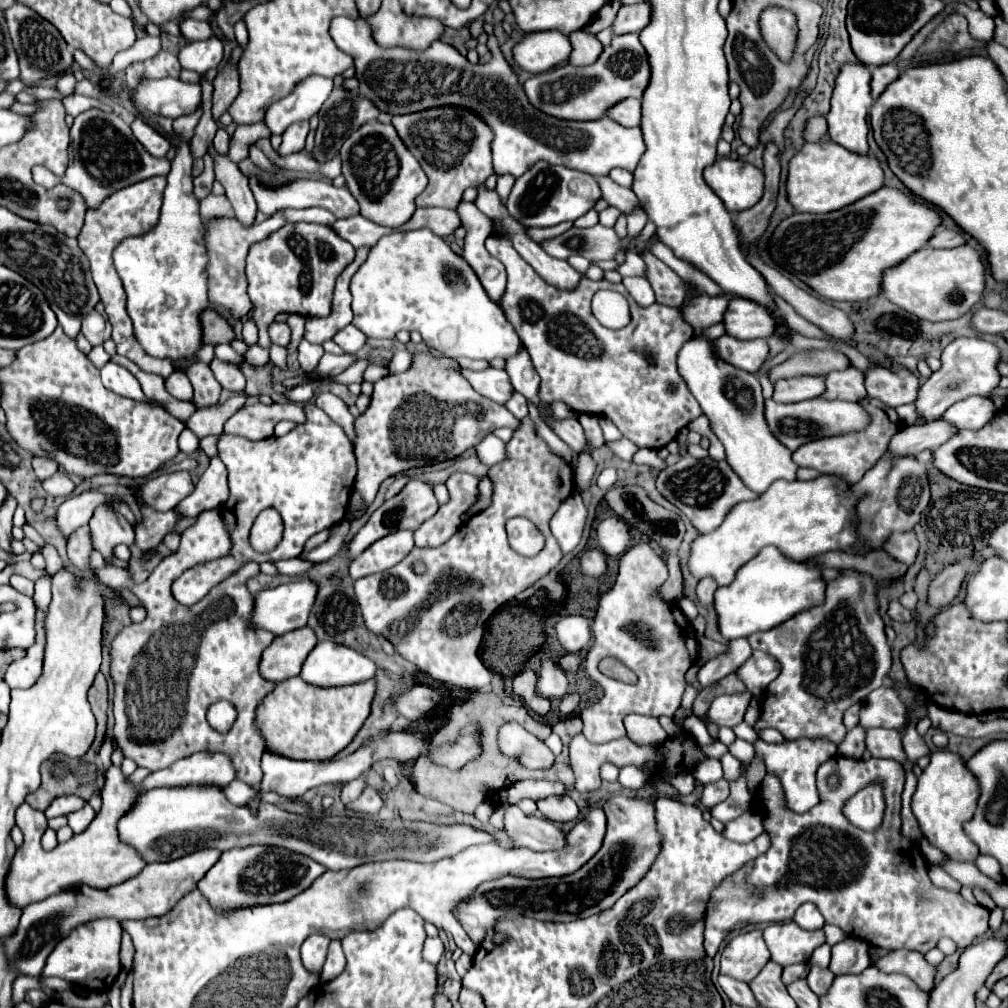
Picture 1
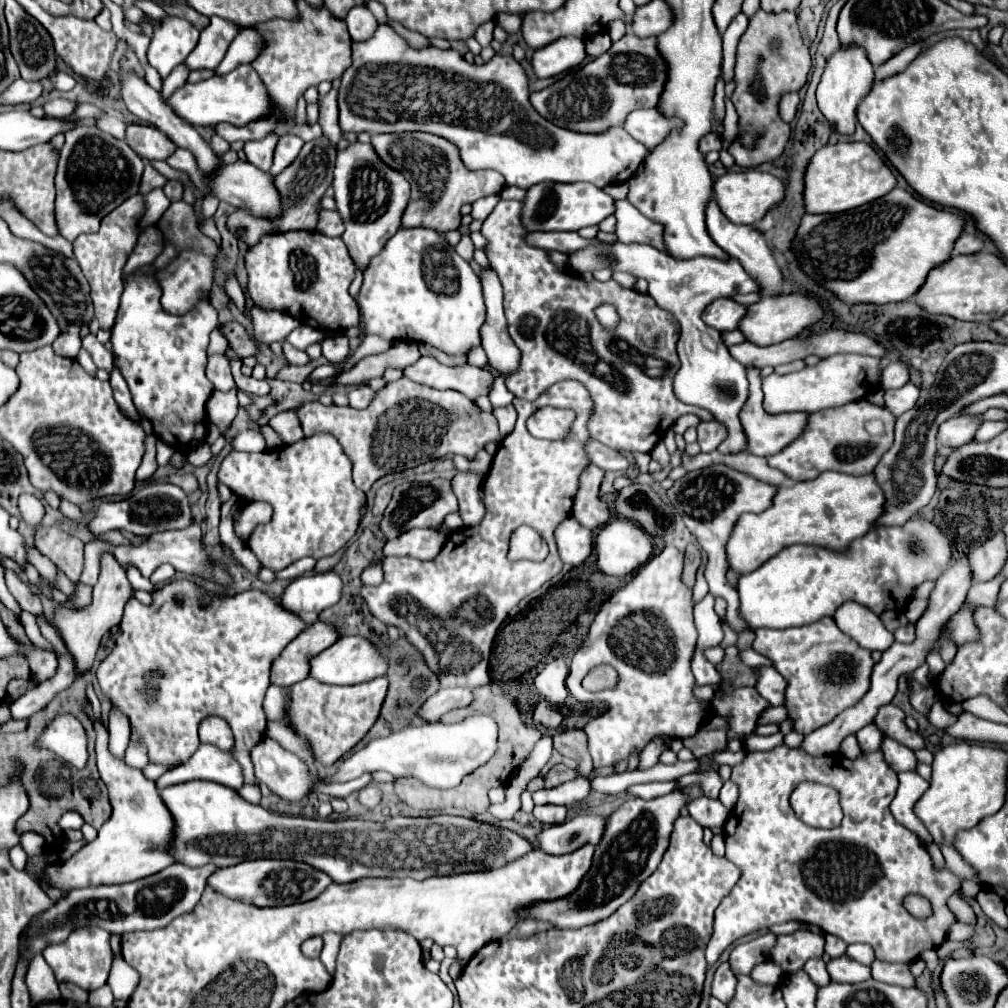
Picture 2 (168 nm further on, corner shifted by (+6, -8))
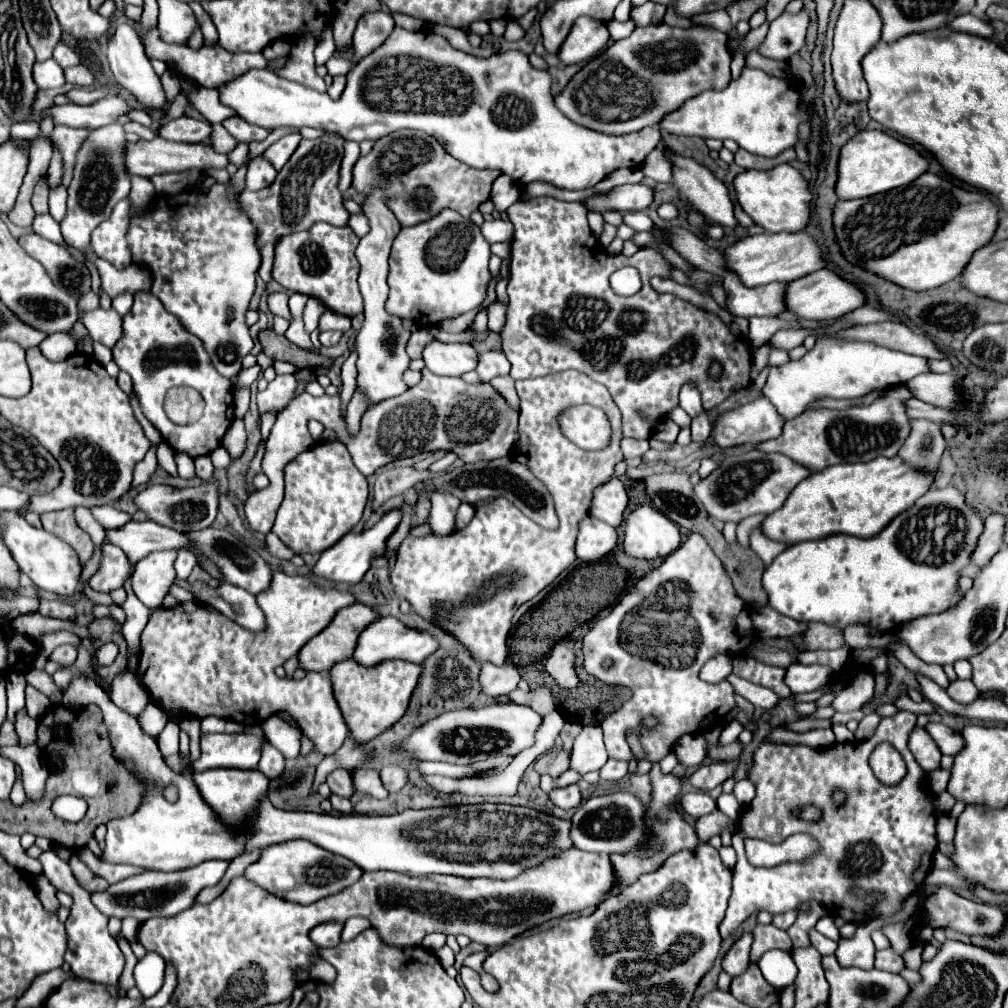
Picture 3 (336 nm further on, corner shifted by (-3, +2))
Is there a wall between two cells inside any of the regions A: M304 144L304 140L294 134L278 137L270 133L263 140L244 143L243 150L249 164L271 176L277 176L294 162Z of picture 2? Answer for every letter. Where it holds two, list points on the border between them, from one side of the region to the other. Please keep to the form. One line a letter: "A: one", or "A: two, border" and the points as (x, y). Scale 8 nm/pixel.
A: two, border (279, 137), (275, 143), (269, 172)

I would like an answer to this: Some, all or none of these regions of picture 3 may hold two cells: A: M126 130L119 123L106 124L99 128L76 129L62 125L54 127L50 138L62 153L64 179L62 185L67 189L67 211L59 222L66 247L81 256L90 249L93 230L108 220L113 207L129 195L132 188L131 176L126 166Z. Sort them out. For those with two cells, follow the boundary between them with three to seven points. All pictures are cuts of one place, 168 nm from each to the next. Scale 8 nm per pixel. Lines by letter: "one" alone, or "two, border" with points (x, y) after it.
A: two, border (89, 131), (75, 153), (74, 166), (71, 169), (71, 176), (67, 187)

